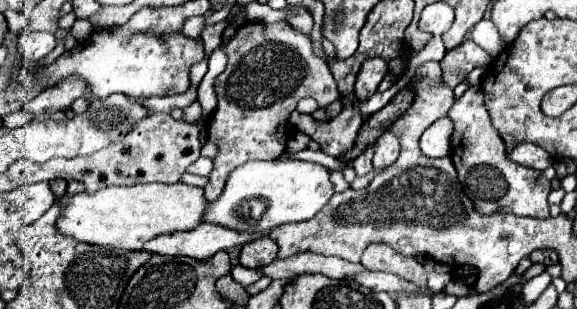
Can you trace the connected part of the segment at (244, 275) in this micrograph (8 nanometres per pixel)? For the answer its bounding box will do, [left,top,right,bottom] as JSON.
[231,265,263,287]

